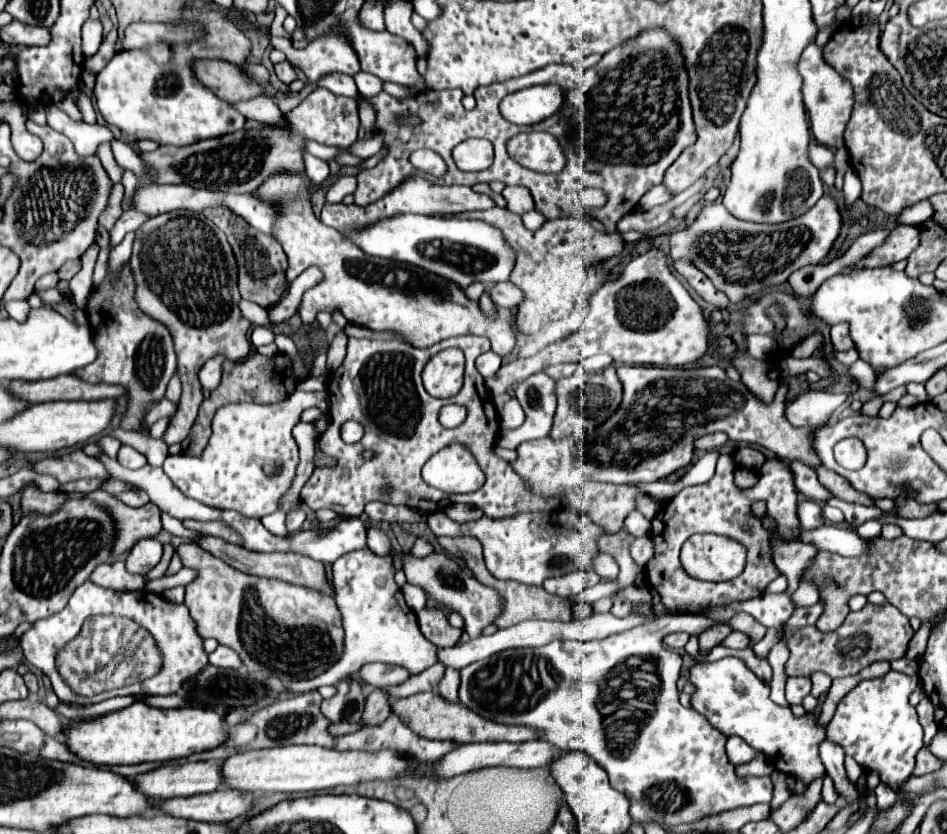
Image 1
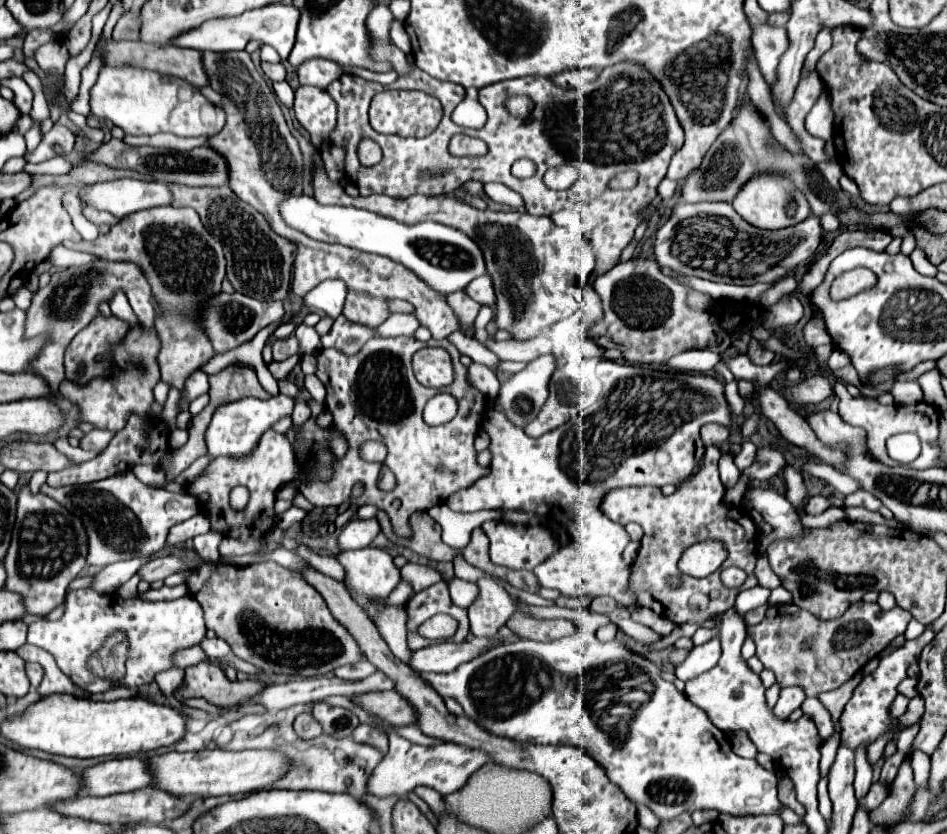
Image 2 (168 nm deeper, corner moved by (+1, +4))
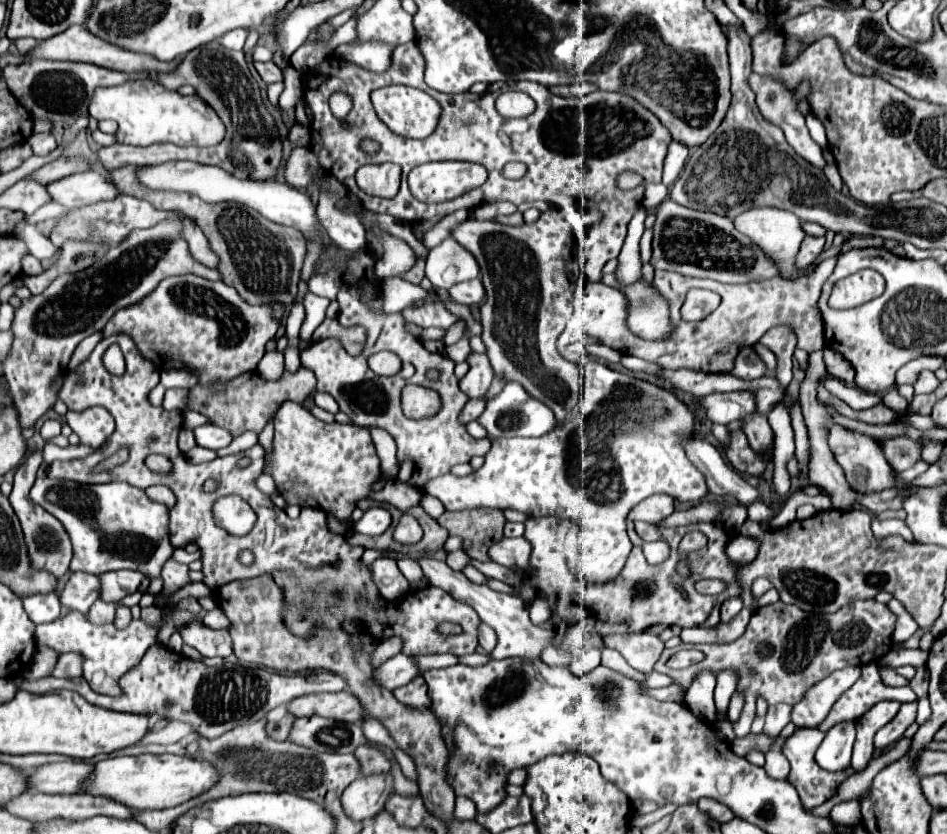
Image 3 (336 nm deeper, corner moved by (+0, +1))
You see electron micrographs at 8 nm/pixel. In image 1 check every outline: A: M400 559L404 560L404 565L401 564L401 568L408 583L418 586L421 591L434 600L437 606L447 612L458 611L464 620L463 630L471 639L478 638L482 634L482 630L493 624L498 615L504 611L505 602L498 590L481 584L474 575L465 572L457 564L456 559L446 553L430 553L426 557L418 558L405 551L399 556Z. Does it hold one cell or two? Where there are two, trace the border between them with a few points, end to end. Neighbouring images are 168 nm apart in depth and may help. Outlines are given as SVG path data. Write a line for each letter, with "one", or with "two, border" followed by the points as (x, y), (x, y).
A: one

